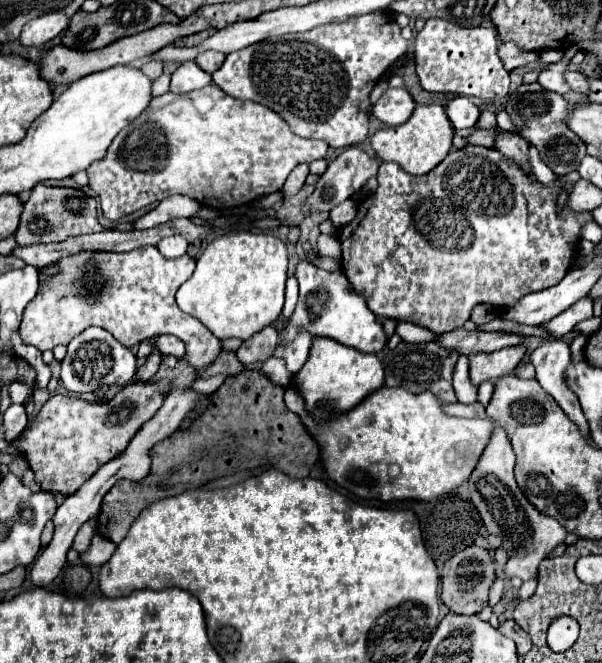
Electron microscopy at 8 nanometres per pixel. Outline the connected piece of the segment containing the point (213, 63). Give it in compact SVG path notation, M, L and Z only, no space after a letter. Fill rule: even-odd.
M208 52L208 54L200 54L200 58L196 58L196 64L204 70L204 72L208 72L208 74L212 74L212 72L216 72L220 66L222 66L222 62L224 62L224 54L220 54L220 52Z

